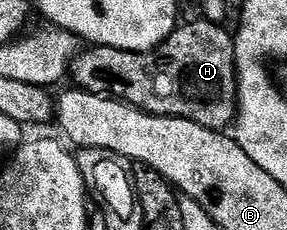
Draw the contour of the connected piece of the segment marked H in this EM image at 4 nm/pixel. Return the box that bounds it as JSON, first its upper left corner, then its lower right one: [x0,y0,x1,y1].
[68,19,238,131]

